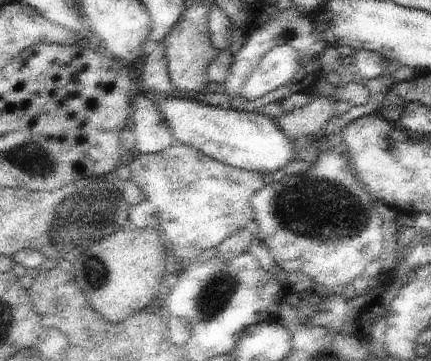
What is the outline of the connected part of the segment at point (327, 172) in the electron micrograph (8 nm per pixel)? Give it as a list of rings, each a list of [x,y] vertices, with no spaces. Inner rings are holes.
[[[337,145],[337,149],[331,147],[331,151],[325,151],[317,165],[309,171],[302,175],[286,174],[280,182],[268,179],[265,187],[253,195],[251,207],[259,225],[254,234],[261,239],[275,263],[286,272],[300,271],[309,275],[314,287],[323,287],[326,293],[340,290],[348,284],[353,286],[357,278],[365,274],[367,265],[380,259],[385,251],[388,227],[375,209],[374,200],[367,187],[356,177],[346,154]]]

